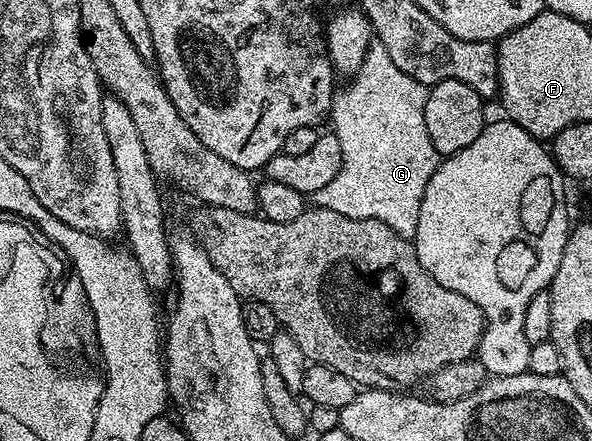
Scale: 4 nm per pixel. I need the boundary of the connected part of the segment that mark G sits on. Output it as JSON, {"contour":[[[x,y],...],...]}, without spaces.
{"contour":[[[376,38],[371,39],[364,54],[362,64],[353,73],[350,85],[335,95],[328,113],[332,135],[340,142],[342,169],[324,186],[312,194],[313,207],[336,210],[348,218],[379,220],[384,226],[392,226],[396,234],[405,240],[413,241],[416,222],[420,218],[420,202],[428,186],[428,178],[438,169],[440,157],[432,138],[428,138],[428,126],[424,126],[424,106],[426,105],[427,85],[416,82],[392,62],[388,50]]]}

